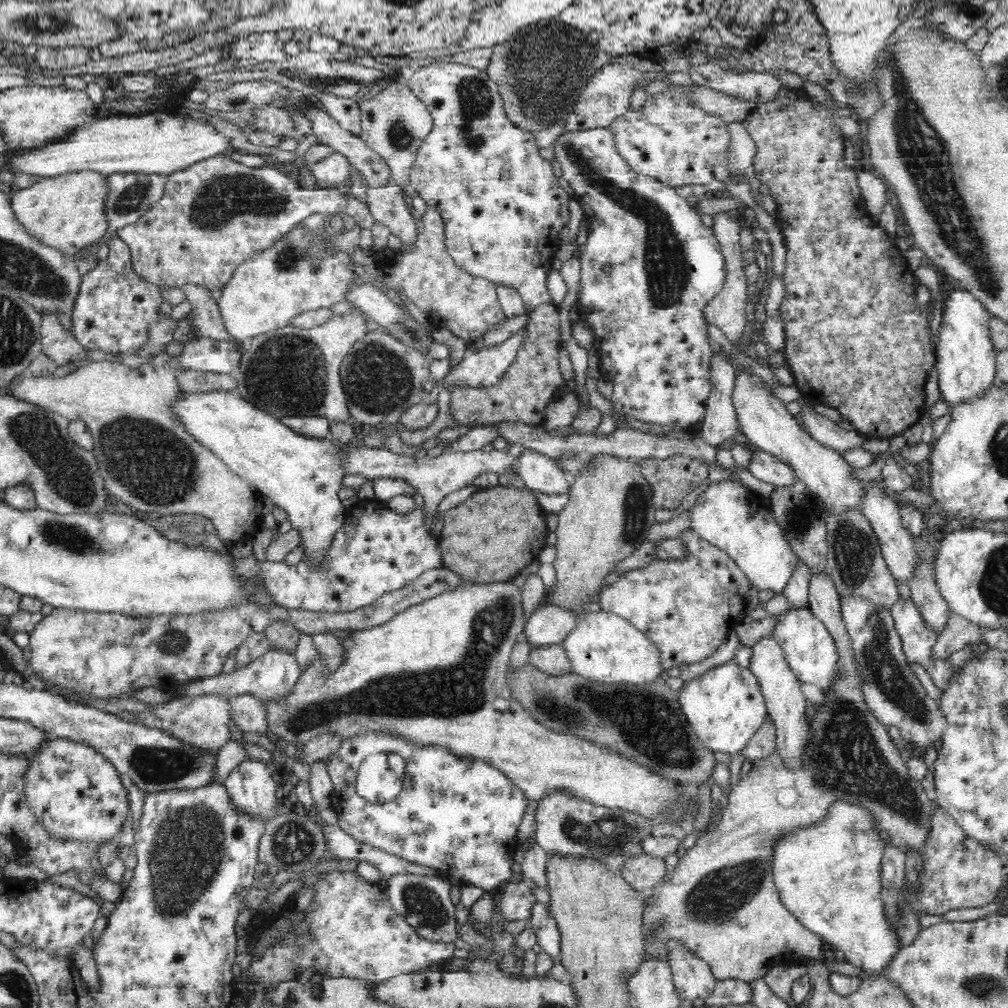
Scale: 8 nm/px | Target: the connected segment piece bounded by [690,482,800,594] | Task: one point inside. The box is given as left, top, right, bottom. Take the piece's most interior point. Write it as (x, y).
(726, 515)

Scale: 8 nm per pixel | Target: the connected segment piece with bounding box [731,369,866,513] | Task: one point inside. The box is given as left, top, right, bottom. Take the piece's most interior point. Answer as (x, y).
(764, 418)

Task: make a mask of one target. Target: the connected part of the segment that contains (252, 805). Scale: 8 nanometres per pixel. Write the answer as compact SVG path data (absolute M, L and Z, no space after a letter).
M244 759L231 769L230 776L225 780L226 789L234 803L242 809L259 817L273 819L273 816L279 812L281 789L274 783L272 773L264 760Z

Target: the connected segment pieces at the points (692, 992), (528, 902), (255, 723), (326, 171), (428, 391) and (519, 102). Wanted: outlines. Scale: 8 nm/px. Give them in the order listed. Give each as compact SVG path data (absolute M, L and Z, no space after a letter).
M670 942L669 946L676 995L681 1001L706 1001L714 993L717 984L710 967L678 942Z
M525 877L506 884L504 892L498 893L497 912L507 922L526 920L530 916L531 906L536 897L533 882Z
M242 694L236 696L230 705L233 708L232 717L241 730L268 734L266 705L263 700L252 694Z
M338 152L309 167L319 188L346 188L349 185L351 165Z
M369 331L354 344L341 364L341 383L352 419L372 427L382 422L394 425L408 408L436 401L439 393L430 374L433 360L430 355L398 340L388 331Z
M556 18L520 28L514 36L496 44L486 71L499 89L509 119L518 128L538 132L558 123L562 116L566 118L590 78L614 57L584 32Z

